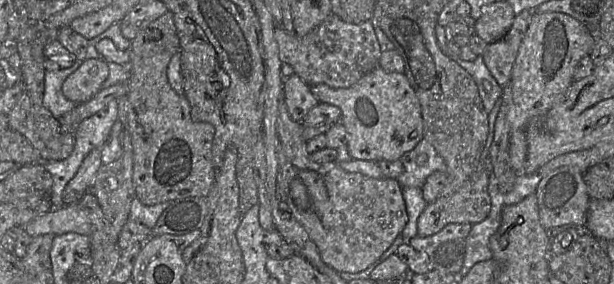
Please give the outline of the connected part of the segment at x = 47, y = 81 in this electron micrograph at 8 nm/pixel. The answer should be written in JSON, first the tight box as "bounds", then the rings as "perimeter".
{"bounds":[42,60,81,119],"perimeter":[[[74,60],[72,66],[66,69],[45,70],[42,103],[56,119],[60,119],[77,106],[63,95],[62,84],[81,65],[81,62]]]}

